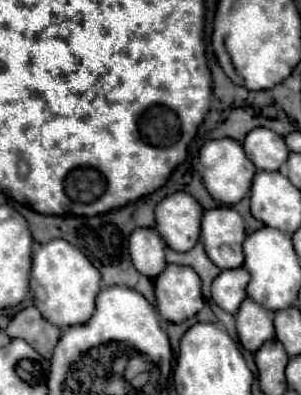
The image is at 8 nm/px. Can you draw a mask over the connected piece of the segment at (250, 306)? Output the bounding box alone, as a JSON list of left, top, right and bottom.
[236,298,274,352]

